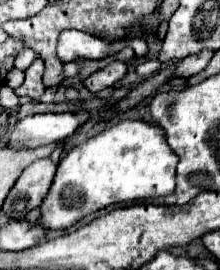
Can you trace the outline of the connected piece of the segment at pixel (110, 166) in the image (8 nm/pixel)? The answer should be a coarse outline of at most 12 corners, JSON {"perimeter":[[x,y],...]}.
{"perimeter":[[122,120],[60,160],[38,224],[168,196],[156,124]]}

